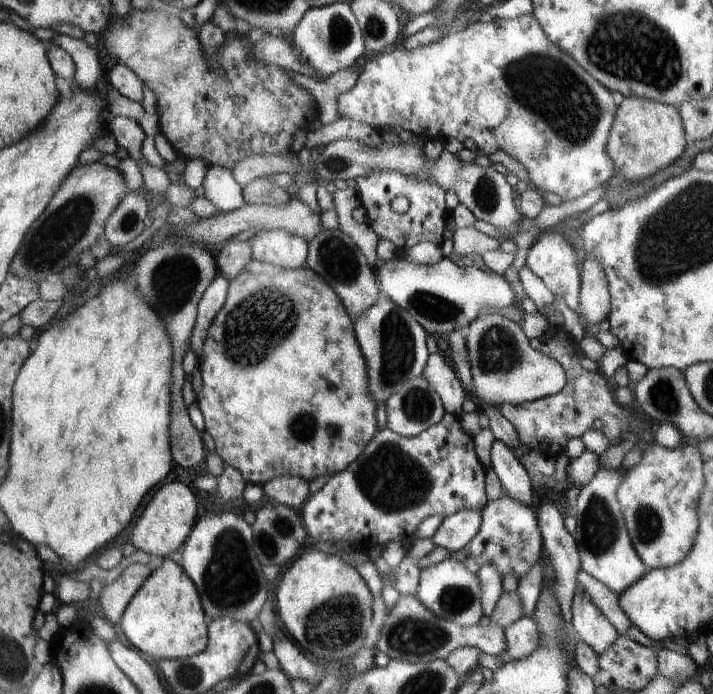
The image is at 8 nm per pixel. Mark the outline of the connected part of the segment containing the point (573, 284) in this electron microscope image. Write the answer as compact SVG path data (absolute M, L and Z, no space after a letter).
M558 230L545 231L538 235L536 242L528 249L526 266L543 280L547 288L555 296L561 296L565 303L577 313L580 313L581 274L576 268L576 248L566 243Z

